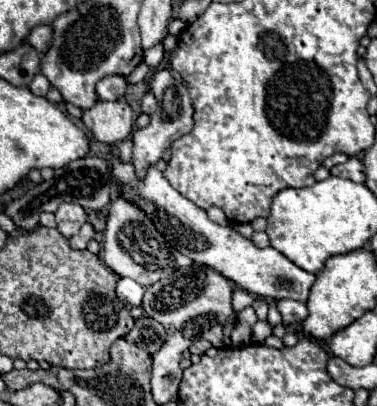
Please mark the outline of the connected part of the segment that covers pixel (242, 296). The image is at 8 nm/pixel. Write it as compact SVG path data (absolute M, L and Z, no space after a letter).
M235 290L233 292L233 308L237 308L239 312L243 310L243 308L247 308L247 306L251 306L253 304L253 296L247 292L247 290Z

